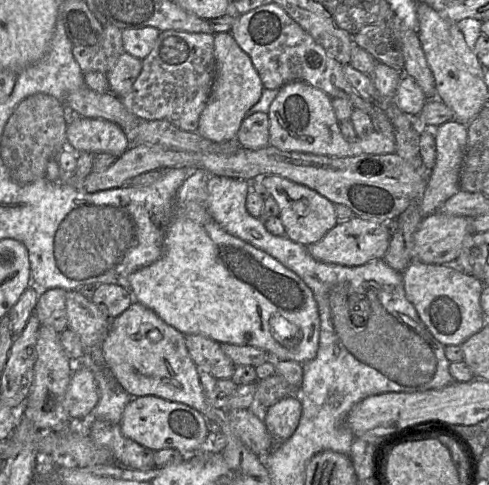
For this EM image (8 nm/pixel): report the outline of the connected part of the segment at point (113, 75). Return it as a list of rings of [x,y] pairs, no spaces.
[[[124,52],[106,78],[109,92],[123,97],[130,92],[142,69],[142,60]]]

